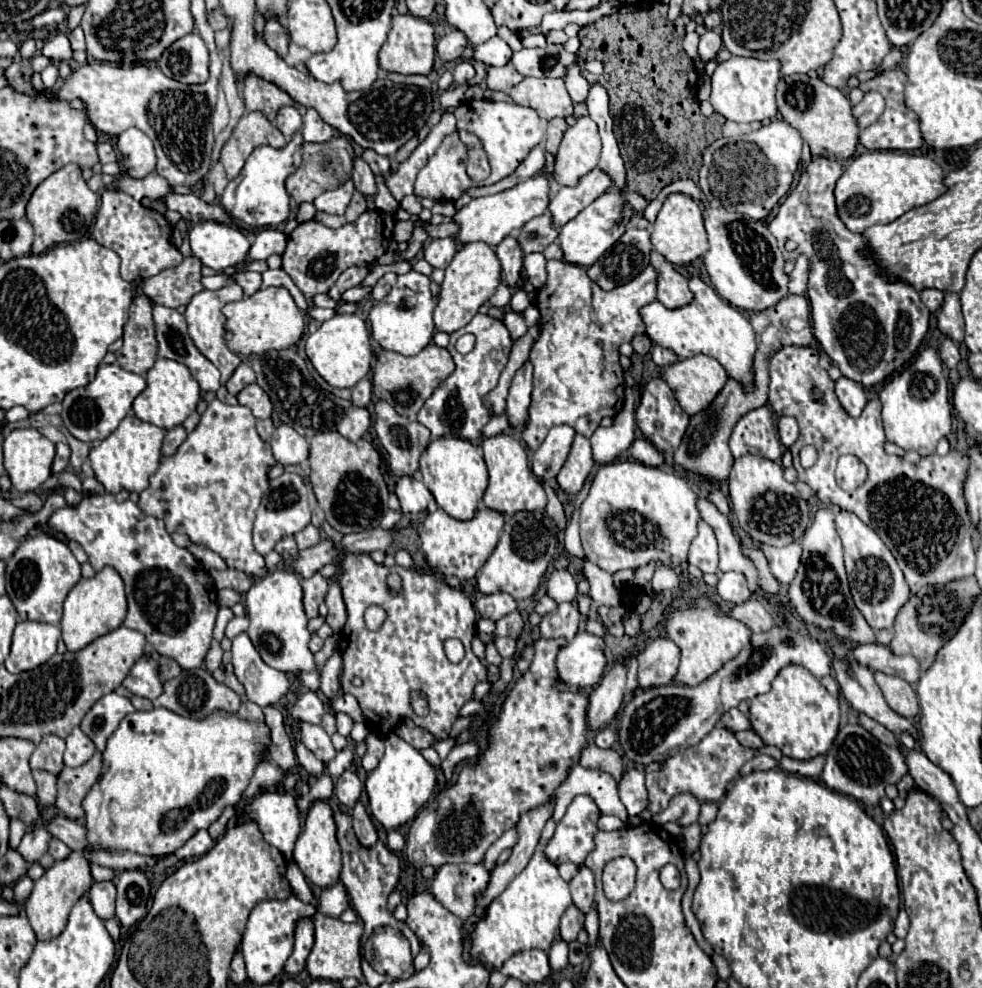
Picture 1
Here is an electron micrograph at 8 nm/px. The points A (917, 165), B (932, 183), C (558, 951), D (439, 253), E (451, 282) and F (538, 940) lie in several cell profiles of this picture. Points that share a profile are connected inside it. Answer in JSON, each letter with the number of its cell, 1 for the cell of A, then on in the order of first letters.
{"A":1,"B":1,"C":2,"D":3,"E":4,"F":5}

